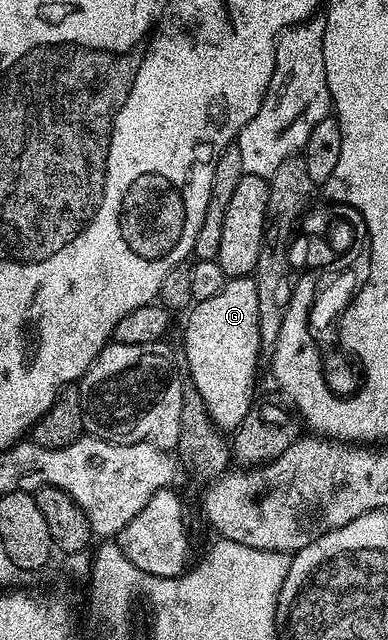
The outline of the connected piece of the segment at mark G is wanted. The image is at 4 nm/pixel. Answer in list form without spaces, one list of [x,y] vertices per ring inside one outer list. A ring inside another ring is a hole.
[[[254,277],[226,279],[213,296],[195,302],[187,316],[183,354],[191,373],[189,382],[201,394],[209,416],[219,430],[234,432],[256,401],[255,373],[259,370],[261,347]]]

